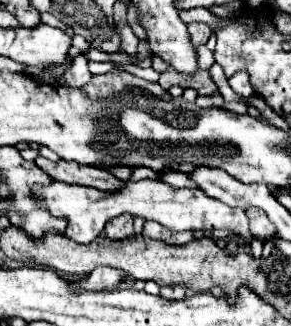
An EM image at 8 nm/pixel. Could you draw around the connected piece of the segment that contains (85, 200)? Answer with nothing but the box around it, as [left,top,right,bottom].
[32,181,252,244]

